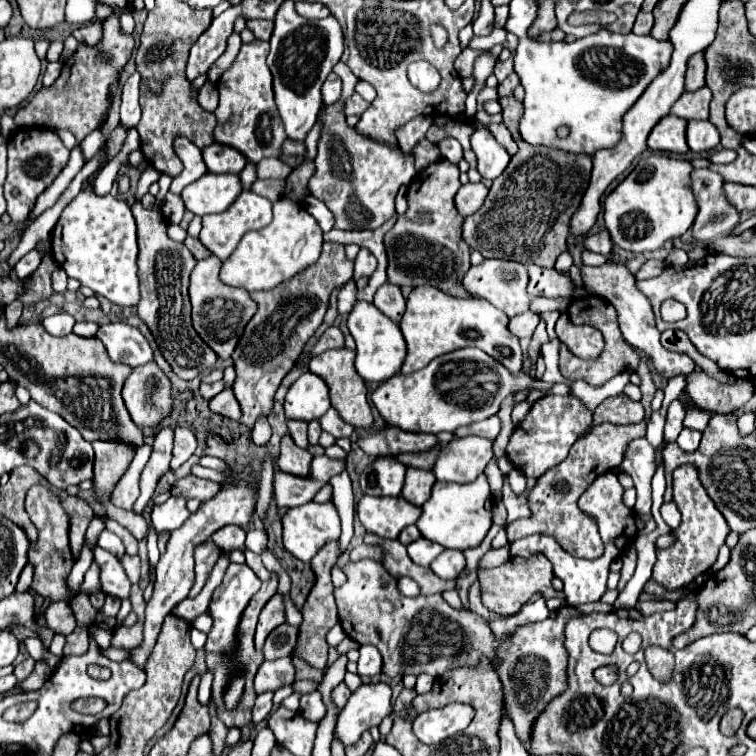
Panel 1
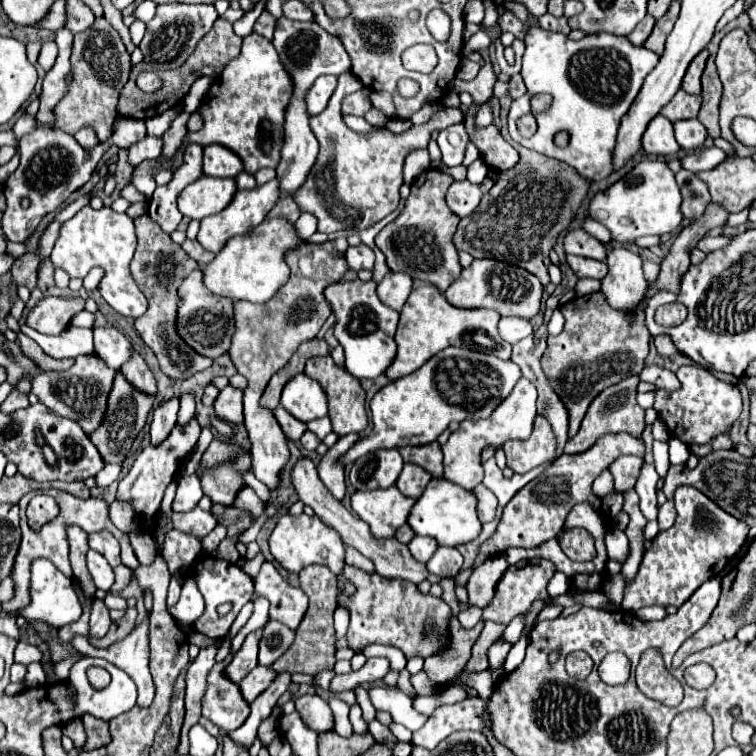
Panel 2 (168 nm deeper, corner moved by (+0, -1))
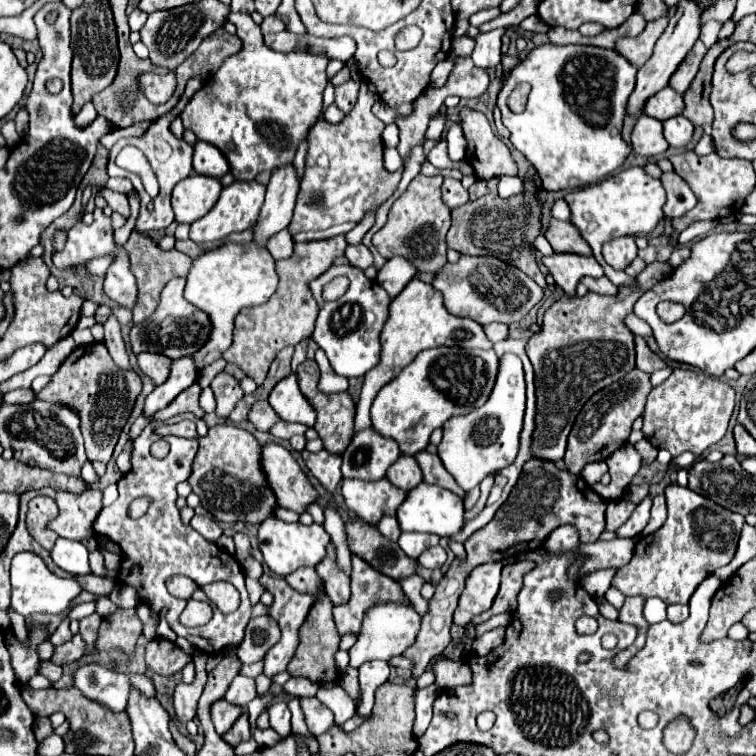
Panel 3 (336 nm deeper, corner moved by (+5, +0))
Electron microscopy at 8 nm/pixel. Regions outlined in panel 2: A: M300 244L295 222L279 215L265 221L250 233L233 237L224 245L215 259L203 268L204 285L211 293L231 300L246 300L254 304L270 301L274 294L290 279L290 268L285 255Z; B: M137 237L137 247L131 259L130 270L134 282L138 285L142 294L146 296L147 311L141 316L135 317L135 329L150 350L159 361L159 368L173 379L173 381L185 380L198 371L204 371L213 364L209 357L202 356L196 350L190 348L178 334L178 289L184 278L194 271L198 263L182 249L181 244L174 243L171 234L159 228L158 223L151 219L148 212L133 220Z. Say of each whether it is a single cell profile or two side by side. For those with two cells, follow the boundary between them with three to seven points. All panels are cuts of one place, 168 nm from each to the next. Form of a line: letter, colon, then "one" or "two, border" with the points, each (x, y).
A: one
B: one

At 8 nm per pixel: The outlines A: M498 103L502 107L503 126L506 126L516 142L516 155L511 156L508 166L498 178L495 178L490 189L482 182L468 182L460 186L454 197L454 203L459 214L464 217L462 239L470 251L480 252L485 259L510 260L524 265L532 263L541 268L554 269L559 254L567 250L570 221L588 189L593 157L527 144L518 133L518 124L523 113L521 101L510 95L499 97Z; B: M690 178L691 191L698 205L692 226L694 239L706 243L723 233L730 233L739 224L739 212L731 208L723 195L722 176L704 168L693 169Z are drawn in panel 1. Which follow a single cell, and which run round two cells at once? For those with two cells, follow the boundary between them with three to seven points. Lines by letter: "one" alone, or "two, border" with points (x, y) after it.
A: two, border (489, 189), (479, 208), (472, 214), (464, 217)
B: one

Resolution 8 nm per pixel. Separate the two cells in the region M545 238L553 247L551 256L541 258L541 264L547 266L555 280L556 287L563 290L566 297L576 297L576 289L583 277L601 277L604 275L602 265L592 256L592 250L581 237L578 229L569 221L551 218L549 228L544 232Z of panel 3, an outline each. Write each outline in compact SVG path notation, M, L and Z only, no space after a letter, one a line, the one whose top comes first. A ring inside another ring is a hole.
M551 218L549 228L544 232L545 238L553 247L554 253L575 253L592 256L592 250L581 237L578 229L569 221Z
M567 252L553 253L551 256L541 258L541 264L547 266L556 287L561 288L566 297L576 297L576 289L583 277L604 275L604 268L594 256Z

